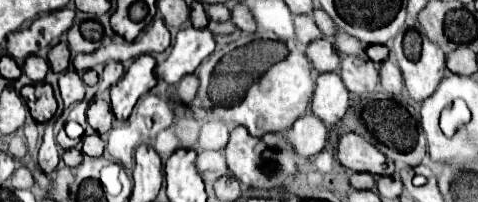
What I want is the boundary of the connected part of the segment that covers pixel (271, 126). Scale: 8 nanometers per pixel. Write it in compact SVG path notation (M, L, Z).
M287 40L285 42L289 48L289 56L283 58L281 62L275 62L273 66L269 66L259 82L253 82L247 92L243 94L243 98L239 100L239 104L233 104L231 108L223 108L227 112L223 112L223 120L233 122L233 124L243 124L251 136L263 136L267 132L281 132L281 130L289 130L293 126L293 122L303 116L311 104L311 94L315 90L315 80L311 78L313 66L305 54L305 50L295 42L295 40Z

